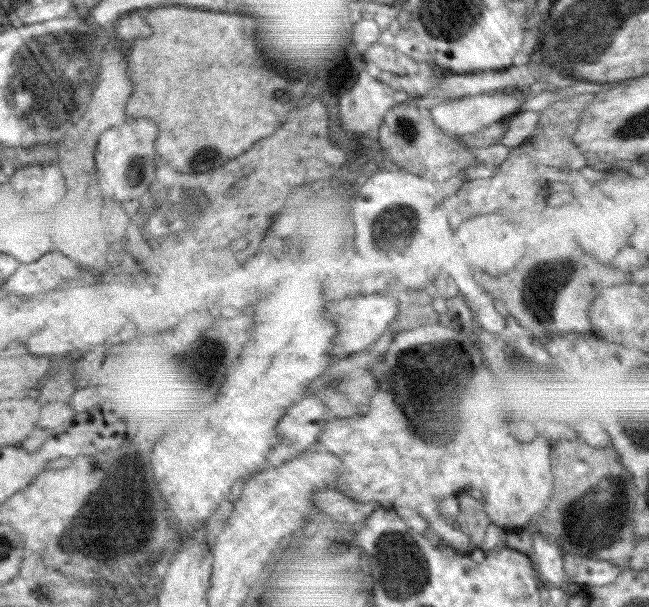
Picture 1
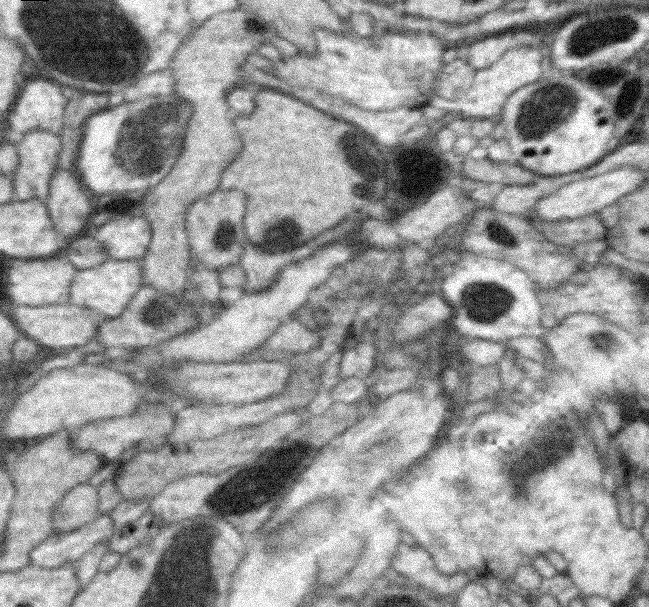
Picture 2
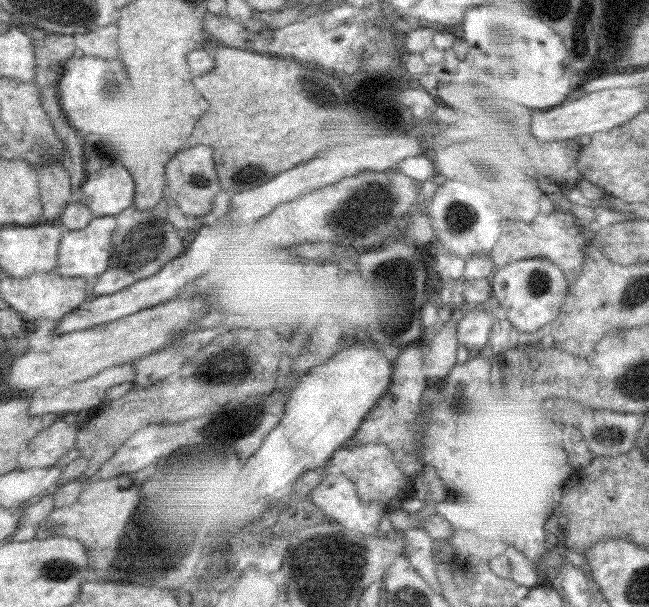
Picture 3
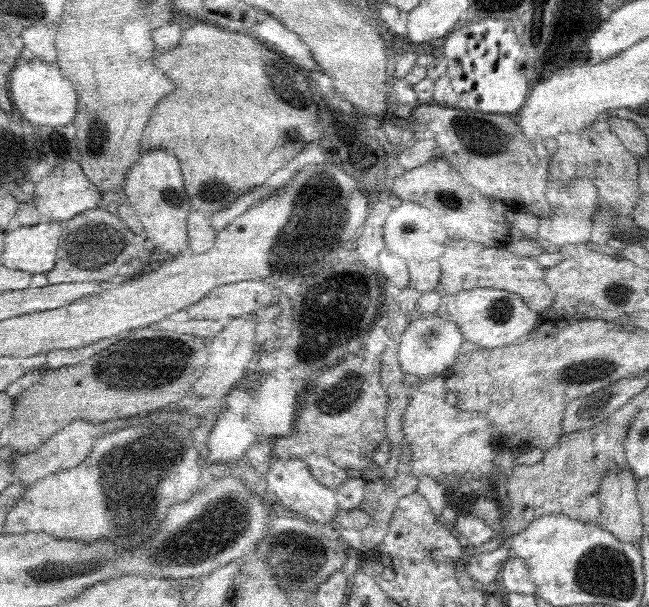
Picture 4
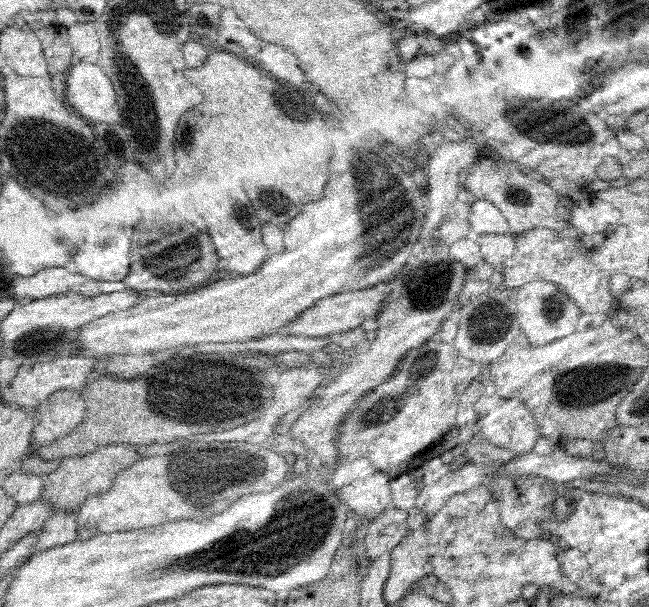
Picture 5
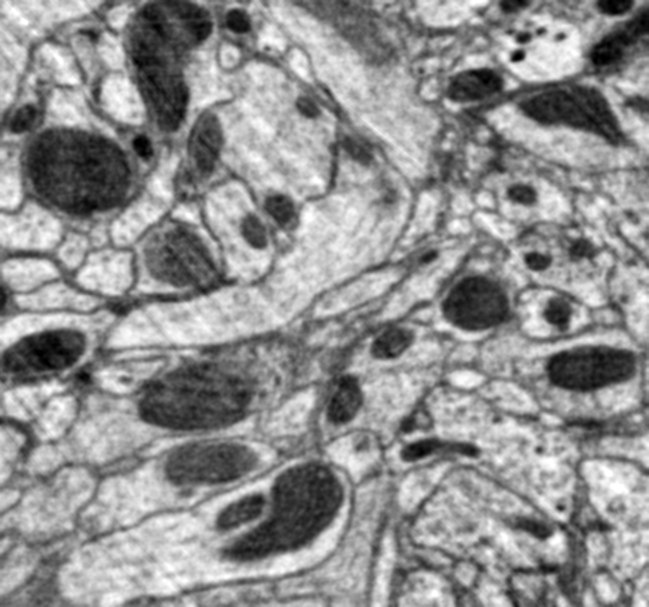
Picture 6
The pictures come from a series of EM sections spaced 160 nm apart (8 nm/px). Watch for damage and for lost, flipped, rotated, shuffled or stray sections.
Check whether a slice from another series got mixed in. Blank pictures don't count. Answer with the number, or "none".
none

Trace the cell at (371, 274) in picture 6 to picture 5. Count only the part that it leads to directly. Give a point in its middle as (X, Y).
(329, 318)

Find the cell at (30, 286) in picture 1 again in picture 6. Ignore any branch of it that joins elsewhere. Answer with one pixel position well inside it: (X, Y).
(172, 260)

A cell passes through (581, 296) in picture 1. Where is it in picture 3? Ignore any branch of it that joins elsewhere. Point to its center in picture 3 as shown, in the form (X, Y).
(604, 297)

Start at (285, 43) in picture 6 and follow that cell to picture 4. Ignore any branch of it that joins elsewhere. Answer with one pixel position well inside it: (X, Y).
(222, 10)

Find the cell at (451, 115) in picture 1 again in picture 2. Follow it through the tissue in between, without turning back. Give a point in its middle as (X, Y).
(587, 196)

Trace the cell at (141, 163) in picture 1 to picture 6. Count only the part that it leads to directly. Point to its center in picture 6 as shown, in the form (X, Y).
(230, 211)

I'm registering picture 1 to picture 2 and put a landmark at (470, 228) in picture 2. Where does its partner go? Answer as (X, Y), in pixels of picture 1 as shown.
(389, 137)

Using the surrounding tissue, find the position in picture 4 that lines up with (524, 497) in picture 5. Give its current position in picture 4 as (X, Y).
(470, 506)

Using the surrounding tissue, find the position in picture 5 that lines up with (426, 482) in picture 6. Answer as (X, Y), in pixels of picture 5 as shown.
(426, 512)

